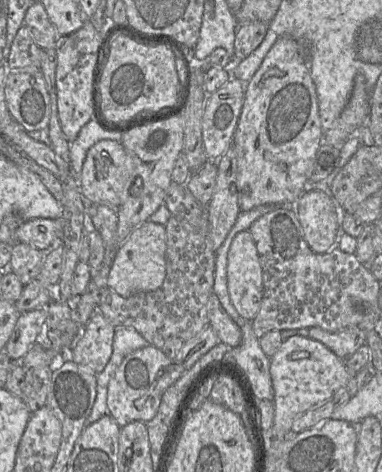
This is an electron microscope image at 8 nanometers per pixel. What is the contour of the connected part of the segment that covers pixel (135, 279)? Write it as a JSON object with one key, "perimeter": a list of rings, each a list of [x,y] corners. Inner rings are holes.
{"perimeter":[[[145,221],[120,245],[107,279],[107,287],[121,297],[159,289],[166,276],[165,226]]]}

